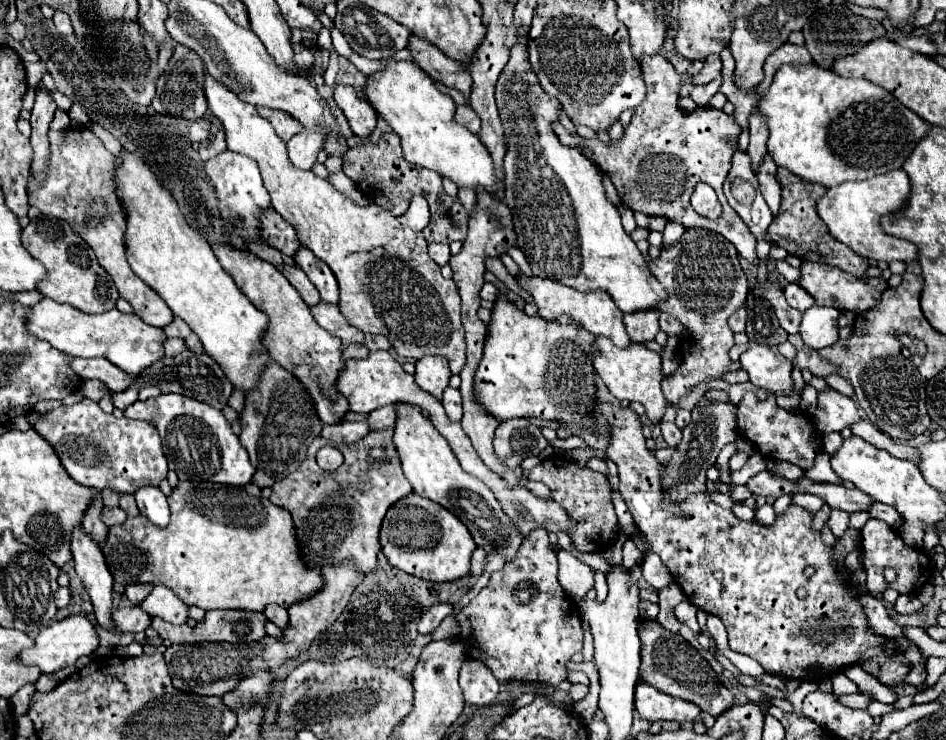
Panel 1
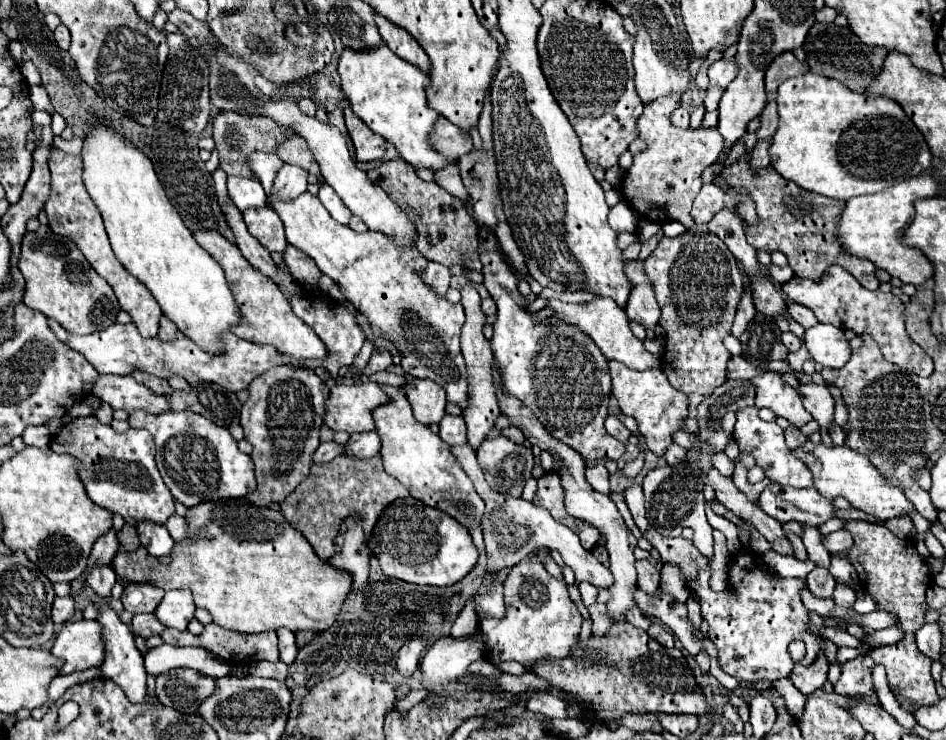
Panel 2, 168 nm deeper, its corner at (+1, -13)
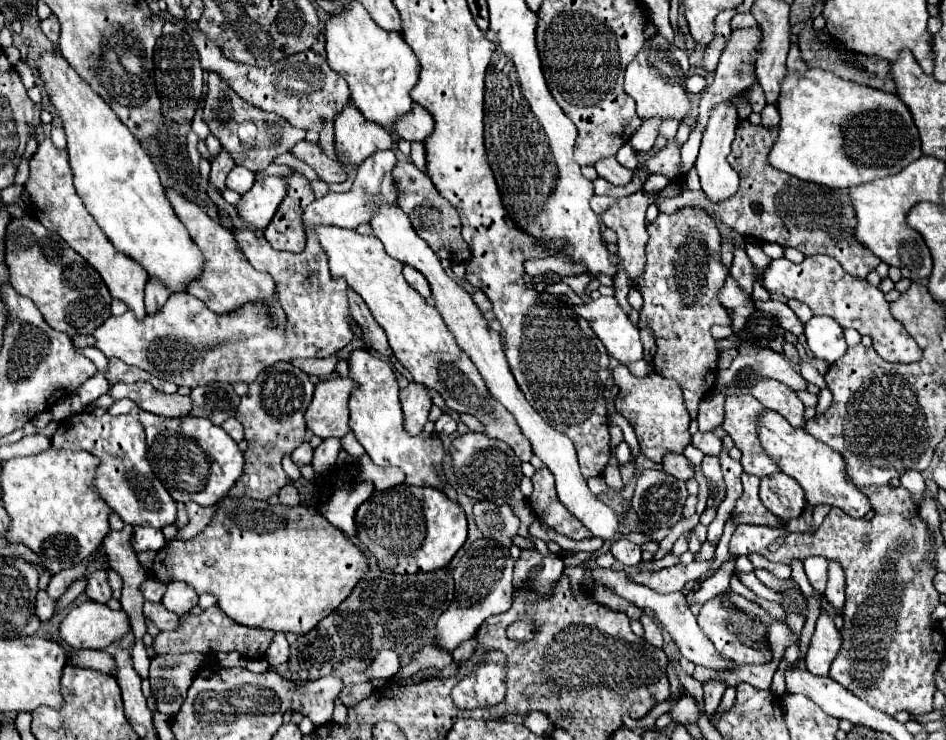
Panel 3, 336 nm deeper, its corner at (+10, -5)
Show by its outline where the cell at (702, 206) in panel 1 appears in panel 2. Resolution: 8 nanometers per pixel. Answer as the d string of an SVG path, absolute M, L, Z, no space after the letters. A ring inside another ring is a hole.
M751 155L739 159L735 165L725 167L721 171L721 179L723 179L725 187L715 185L713 181L705 183L701 187L699 195L693 201L693 209L691 209L691 217L695 219L695 223L709 223L719 209L735 211L735 205L739 203L739 197L733 195L733 191L745 189L753 195L755 205L757 205L757 213L759 213L759 219L761 219L761 223L757 227L747 227L745 225L747 241L755 249L763 249L767 253L781 251L787 257L789 267L793 269L793 273L797 277L819 279L825 273L827 267L841 265L865 289L877 289L879 281L875 277L875 265L867 259L857 259L855 255L845 253L837 243L837 223L839 223L839 217L841 217L841 211L843 211L845 203L839 201L839 199L809 193L809 191L797 187L795 183L783 179L777 171L773 171L773 167L763 169L757 175L753 175L751 169L749 169L749 157Z

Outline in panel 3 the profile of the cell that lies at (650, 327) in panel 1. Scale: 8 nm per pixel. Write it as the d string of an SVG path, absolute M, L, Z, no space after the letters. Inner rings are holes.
M674 181L670 183L668 187L664 187L656 197L648 197L648 193L644 189L636 191L634 195L628 195L628 197L620 197L616 199L614 205L610 205L602 215L602 223L616 231L618 235L618 255L622 259L622 267L626 269L628 277L632 279L632 283L638 283L638 277L642 275L642 269L644 269L644 263L646 263L646 255L644 255L644 247L646 247L646 241L648 241L648 233L646 233L646 209L652 205L652 203L660 203L660 201L666 201L668 197L676 197L676 193L682 193L686 189L686 181Z

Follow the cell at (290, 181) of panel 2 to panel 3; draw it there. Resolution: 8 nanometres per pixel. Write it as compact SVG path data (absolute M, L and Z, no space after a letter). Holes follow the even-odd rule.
M266 177L242 195L236 205L238 217L250 227L264 231L272 221L280 201L286 195L286 183L282 177Z

